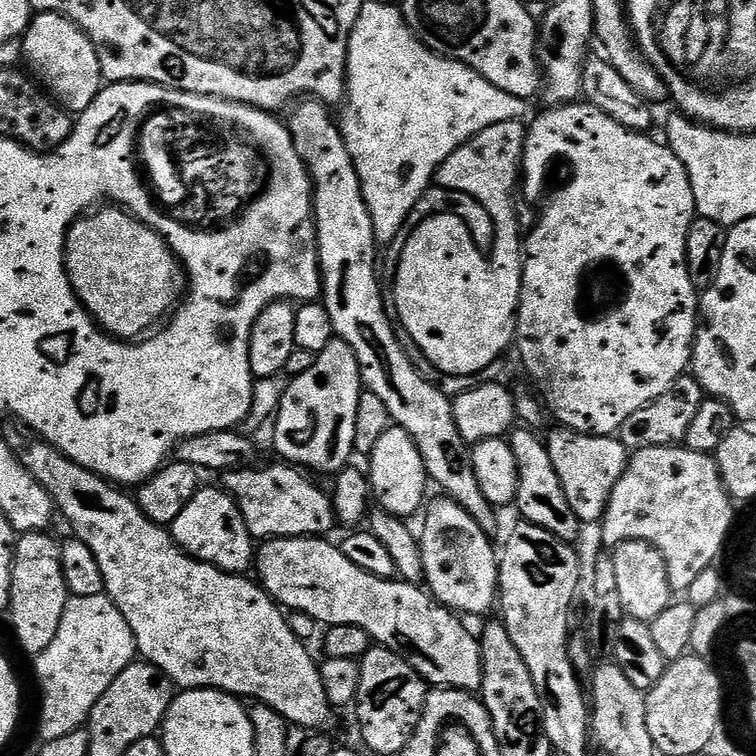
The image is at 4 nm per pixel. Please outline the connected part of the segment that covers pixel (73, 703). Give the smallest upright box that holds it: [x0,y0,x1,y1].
[35,594,136,742]

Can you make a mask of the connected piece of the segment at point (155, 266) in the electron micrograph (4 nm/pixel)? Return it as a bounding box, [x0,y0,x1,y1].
[64,206,186,342]

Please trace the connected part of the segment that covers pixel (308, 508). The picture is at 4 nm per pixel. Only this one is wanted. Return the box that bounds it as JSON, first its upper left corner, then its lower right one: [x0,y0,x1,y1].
[222,463,338,542]

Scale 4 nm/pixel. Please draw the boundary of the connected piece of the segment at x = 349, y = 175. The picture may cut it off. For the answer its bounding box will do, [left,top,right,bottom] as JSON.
[286,99,498,533]

